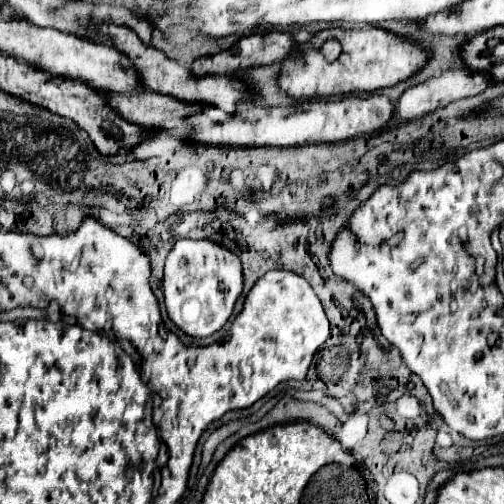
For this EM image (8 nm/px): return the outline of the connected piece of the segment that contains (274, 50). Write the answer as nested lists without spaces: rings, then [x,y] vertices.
[[[269,33],[269,35],[247,35],[239,39],[237,43],[237,55],[239,55],[239,71],[271,65],[281,61],[287,51],[291,51],[291,45],[297,43],[289,33]]]

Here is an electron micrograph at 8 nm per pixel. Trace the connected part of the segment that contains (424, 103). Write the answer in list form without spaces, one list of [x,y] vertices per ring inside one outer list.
[[[459,67],[459,69],[449,69],[445,73],[441,73],[439,77],[433,77],[433,79],[427,79],[425,83],[421,85],[415,85],[415,87],[409,87],[397,101],[395,101],[395,115],[391,115],[391,125],[401,125],[401,123],[409,123],[411,119],[417,121],[437,109],[443,109],[447,107],[449,103],[457,101],[457,99],[463,99],[463,97],[471,97],[471,95],[477,95],[481,93],[487,85],[489,85],[489,77],[485,73],[469,73],[467,67]]]

